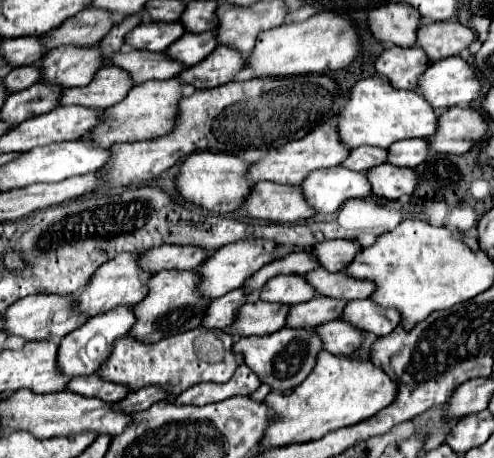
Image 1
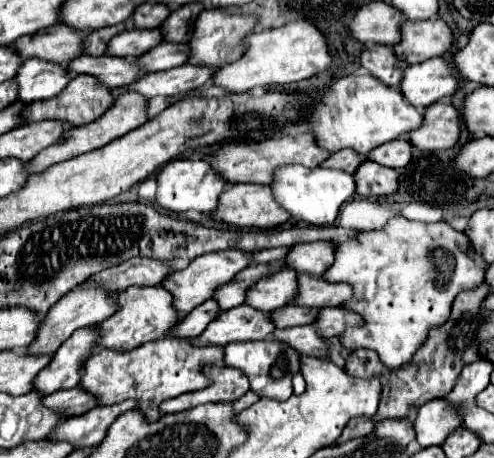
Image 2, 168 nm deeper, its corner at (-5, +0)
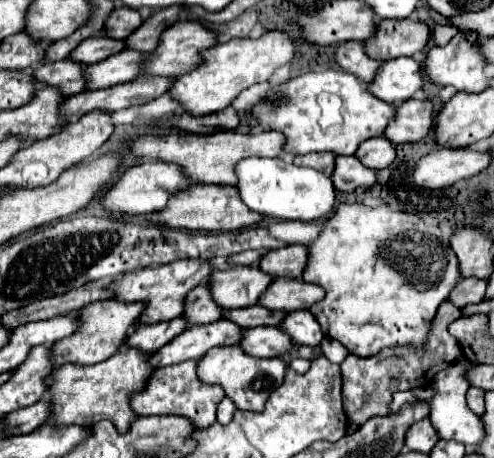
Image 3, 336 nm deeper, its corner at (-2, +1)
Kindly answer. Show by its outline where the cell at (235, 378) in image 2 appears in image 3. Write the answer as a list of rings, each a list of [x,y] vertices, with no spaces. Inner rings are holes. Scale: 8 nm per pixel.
[[[187,360],[181,364],[173,364],[173,366],[153,370],[153,376],[151,376],[145,392],[139,392],[139,396],[133,396],[133,400],[129,400],[129,404],[133,404],[133,410],[137,412],[137,416],[179,414],[179,416],[185,416],[187,420],[191,420],[191,424],[197,430],[209,428],[213,424],[213,416],[217,412],[219,402],[225,398],[225,392],[219,386],[203,384],[197,378],[195,368],[197,368],[197,362]]]

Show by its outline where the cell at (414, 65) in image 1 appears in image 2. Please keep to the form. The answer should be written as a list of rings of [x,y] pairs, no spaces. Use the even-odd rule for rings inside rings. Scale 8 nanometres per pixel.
[[[376,45],[372,49],[364,49],[362,53],[362,67],[368,69],[370,75],[378,77],[390,87],[398,87],[408,63],[396,57],[394,49],[388,45]]]

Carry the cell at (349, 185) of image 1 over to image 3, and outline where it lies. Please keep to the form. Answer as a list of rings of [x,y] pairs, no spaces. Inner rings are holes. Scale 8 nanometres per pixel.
[[[245,158],[237,162],[237,192],[245,206],[261,216],[279,220],[317,220],[327,216],[335,204],[335,186],[323,172],[285,164],[277,158]]]

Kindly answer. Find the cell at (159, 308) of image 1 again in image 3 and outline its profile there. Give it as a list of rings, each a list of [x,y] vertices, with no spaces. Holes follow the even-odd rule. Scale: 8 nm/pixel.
[[[101,300],[101,302],[93,302],[89,306],[85,306],[79,312],[79,326],[77,332],[73,332],[71,336],[67,336],[65,340],[57,340],[51,346],[51,360],[53,366],[63,366],[63,364],[97,364],[103,362],[107,358],[111,358],[121,346],[123,340],[133,332],[137,318],[143,312],[143,304],[127,304],[127,302],[119,302],[119,300]]]

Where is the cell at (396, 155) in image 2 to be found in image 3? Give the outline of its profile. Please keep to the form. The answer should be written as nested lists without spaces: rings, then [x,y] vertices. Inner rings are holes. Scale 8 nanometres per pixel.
[[[377,136],[373,140],[361,142],[361,148],[357,148],[355,156],[367,168],[381,170],[381,168],[387,168],[395,160],[395,146],[385,136]]]

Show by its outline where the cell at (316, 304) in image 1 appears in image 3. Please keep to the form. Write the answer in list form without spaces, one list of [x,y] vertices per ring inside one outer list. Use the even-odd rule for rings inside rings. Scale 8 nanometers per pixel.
[[[259,304],[253,308],[237,308],[237,310],[225,310],[221,312],[221,318],[233,320],[241,328],[255,328],[255,326],[279,326],[279,322],[285,318],[285,312],[267,310]]]

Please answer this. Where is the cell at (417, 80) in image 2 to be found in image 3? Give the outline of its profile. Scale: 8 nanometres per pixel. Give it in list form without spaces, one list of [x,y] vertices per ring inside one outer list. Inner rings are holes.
[[[405,56],[397,60],[385,60],[381,62],[379,74],[371,84],[367,84],[367,88],[369,92],[373,92],[373,96],[397,106],[423,88],[421,64]]]

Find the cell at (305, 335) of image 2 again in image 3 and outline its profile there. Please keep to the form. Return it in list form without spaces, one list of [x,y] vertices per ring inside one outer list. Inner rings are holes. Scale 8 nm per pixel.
[[[247,328],[241,330],[241,340],[237,344],[243,352],[255,358],[275,358],[289,352],[291,338],[283,334],[279,328]]]

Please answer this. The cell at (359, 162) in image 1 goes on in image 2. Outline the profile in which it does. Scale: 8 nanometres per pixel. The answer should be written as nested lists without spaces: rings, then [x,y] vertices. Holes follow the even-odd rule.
[[[342,149],[338,153],[332,153],[330,159],[326,159],[322,163],[322,167],[332,167],[332,169],[342,169],[346,173],[356,173],[356,169],[360,167],[362,161],[366,161],[368,157],[360,157],[360,153],[356,153],[354,149]]]

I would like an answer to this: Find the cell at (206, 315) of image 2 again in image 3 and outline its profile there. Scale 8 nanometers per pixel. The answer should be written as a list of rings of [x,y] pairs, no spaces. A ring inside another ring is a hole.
[[[173,318],[169,322],[159,322],[159,324],[141,324],[133,330],[133,336],[129,336],[129,340],[125,342],[127,348],[137,348],[141,352],[149,352],[155,354],[163,344],[167,344],[169,340],[173,340],[177,334],[181,334],[187,328],[185,320]]]

